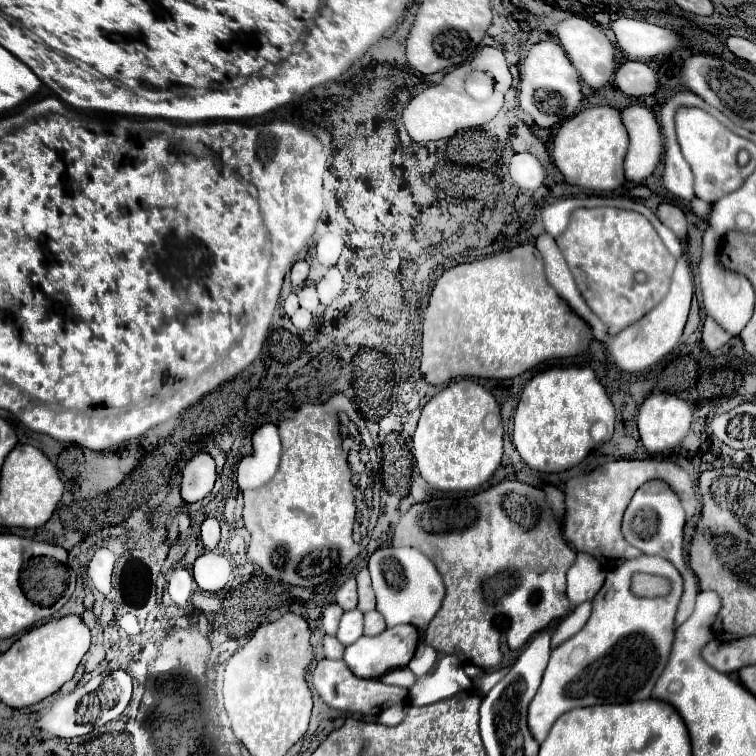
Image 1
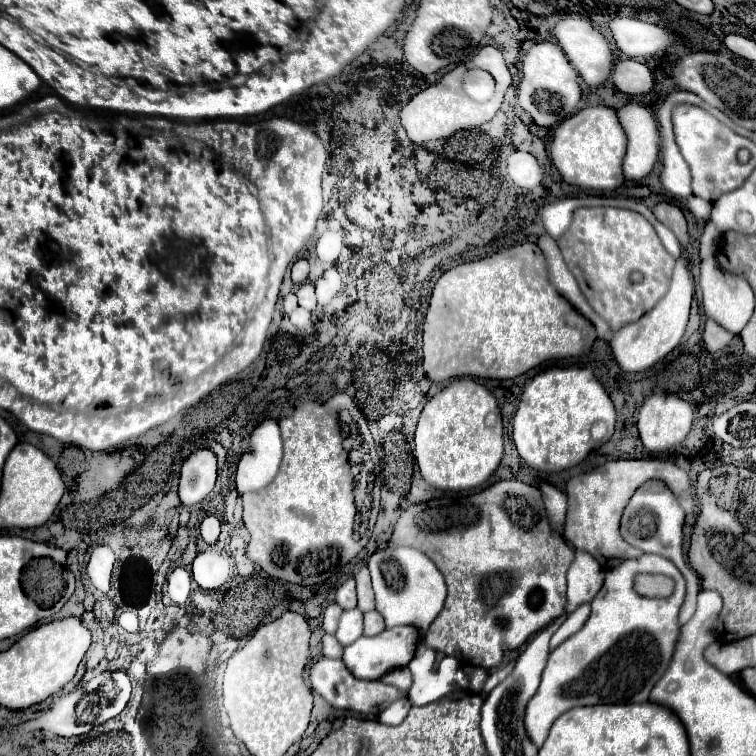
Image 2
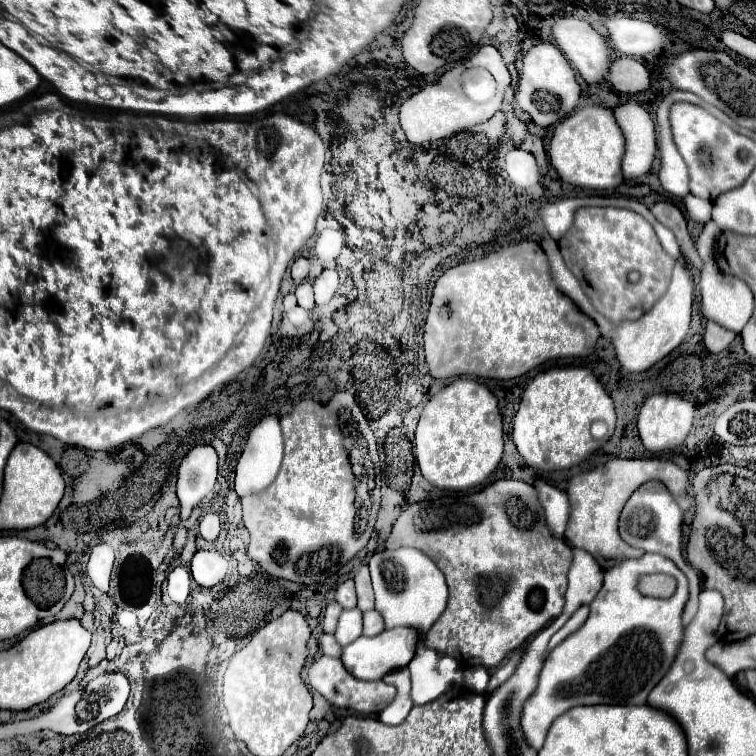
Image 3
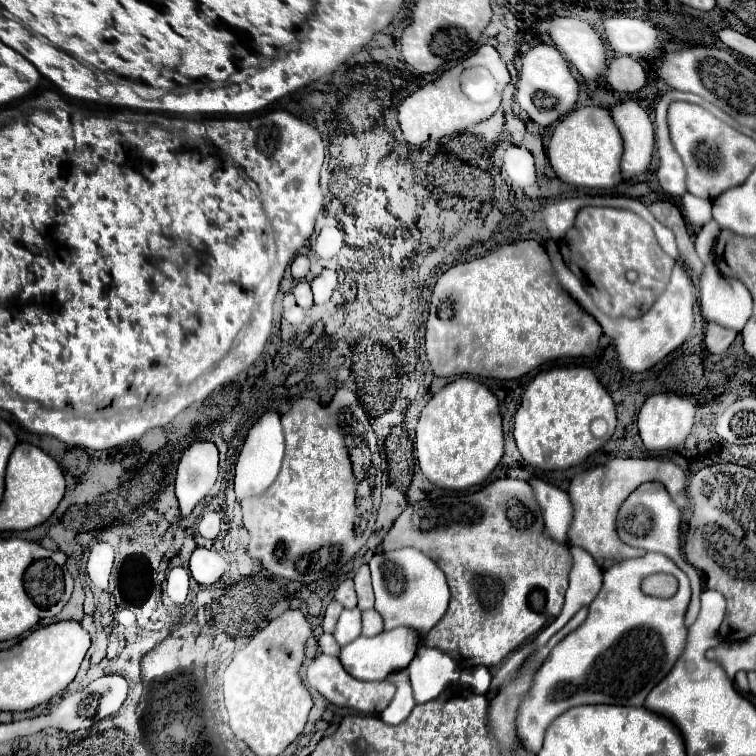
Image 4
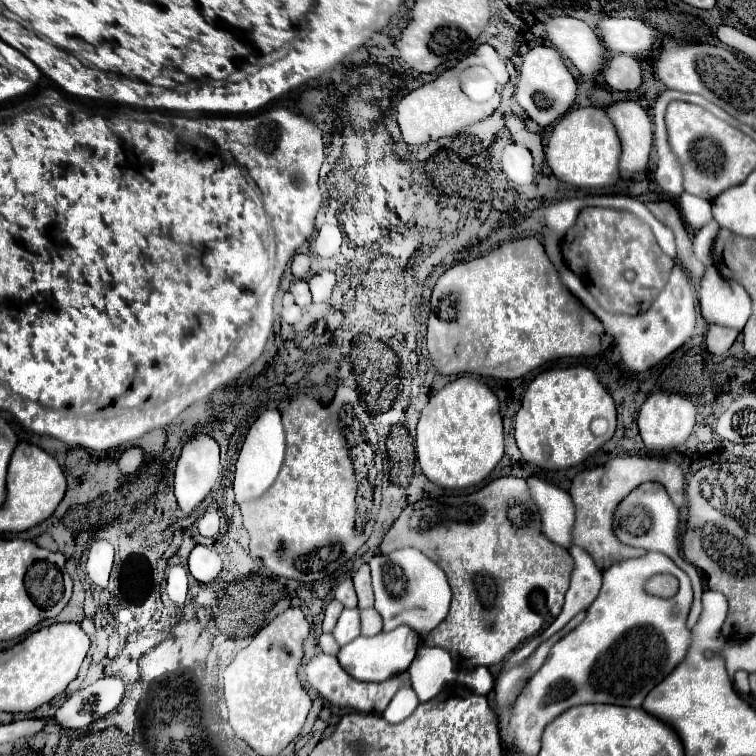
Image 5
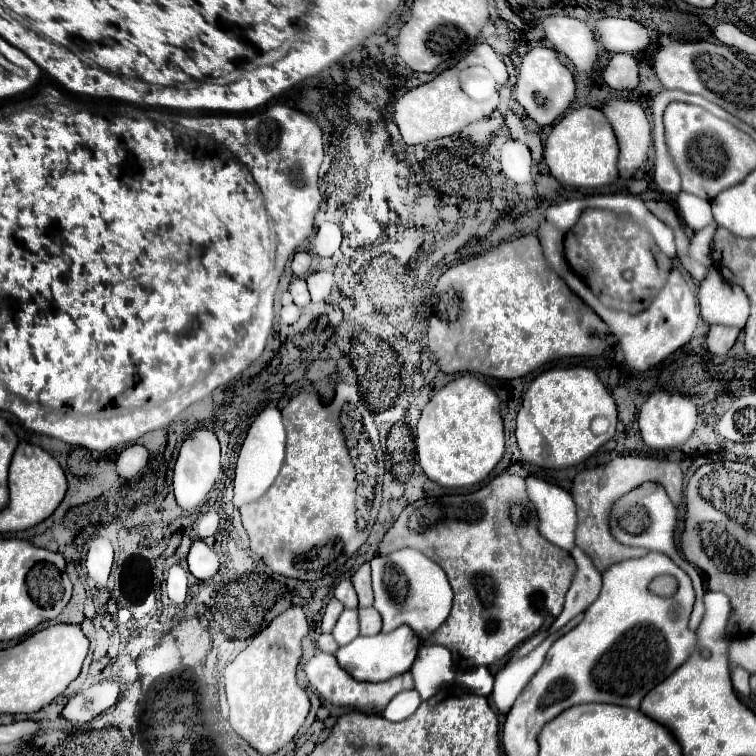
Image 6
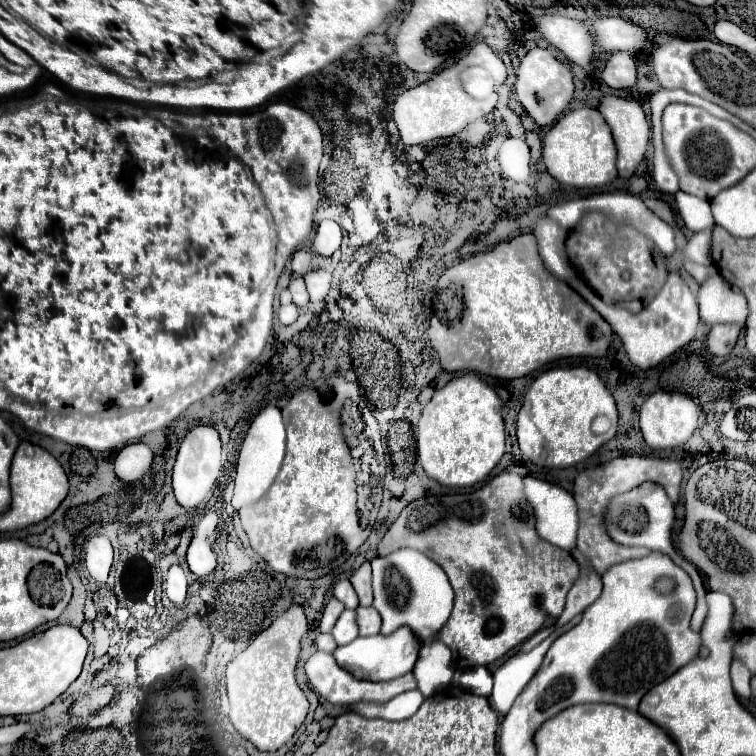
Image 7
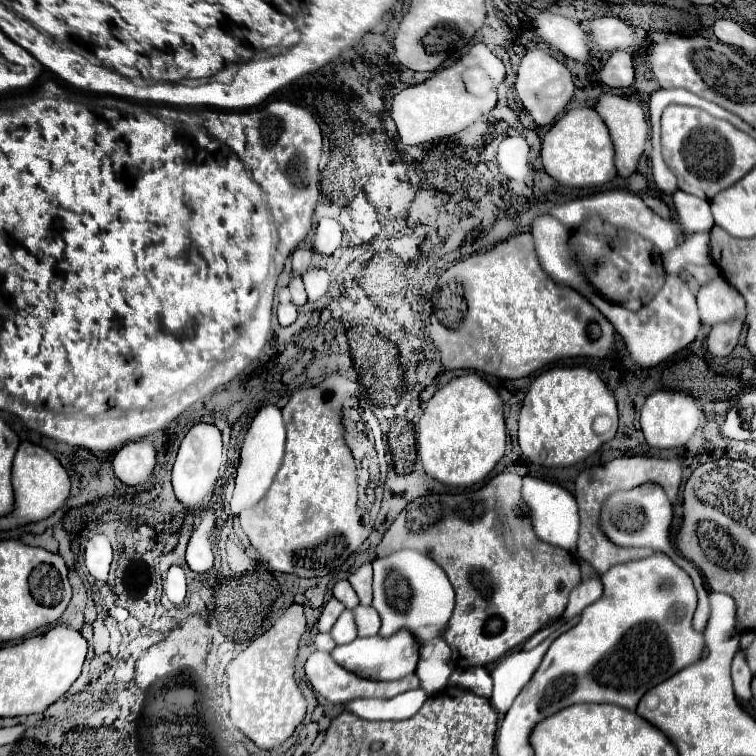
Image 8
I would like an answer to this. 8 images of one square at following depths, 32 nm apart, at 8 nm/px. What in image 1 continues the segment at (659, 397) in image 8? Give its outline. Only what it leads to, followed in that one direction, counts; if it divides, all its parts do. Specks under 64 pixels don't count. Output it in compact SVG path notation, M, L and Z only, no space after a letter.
M650 394L638 410L638 430L644 448L658 454L678 446L692 424L692 408L676 394Z

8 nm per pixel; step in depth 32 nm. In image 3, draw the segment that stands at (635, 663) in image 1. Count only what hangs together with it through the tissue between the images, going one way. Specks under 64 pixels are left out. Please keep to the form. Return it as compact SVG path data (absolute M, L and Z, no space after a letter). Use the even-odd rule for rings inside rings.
M644 554L642 558L624 560L604 574L604 586L598 592L598 596L590 604L590 616L588 620L566 640L562 640L546 658L540 676L538 686L532 692L532 696L524 702L522 716L520 716L520 730L524 732L524 738L528 746L534 750L540 750L546 738L546 732L550 724L564 714L566 710L574 706L584 704L644 704L650 690L662 680L662 676L672 666L676 652L680 650L682 638L684 638L684 626L682 626L682 610L688 602L688 580L686 576L662 554ZM644 574L670 574L678 580L678 590L672 598L652 598L642 596L638 590L638 578Z

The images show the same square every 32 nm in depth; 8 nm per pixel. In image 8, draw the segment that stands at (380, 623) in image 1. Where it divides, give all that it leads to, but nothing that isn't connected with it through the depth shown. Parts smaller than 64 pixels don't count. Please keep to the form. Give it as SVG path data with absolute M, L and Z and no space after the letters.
M356 606L352 608L356 626L358 626L358 636L376 636L380 630L380 616L372 606Z

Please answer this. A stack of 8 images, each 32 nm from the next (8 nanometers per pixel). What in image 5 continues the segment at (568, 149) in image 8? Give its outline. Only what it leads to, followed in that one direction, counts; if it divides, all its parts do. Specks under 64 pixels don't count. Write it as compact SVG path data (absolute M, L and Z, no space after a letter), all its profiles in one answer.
M574 108L552 130L546 146L546 162L552 174L576 188L606 188L620 180L618 174L620 140L616 128L602 108Z

